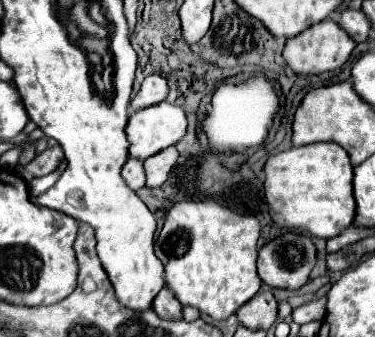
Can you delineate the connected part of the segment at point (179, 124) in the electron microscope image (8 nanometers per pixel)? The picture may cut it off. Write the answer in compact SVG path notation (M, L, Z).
M164 101L164 103L152 105L152 107L140 109L140 111L132 113L128 119L128 127L126 127L126 137L130 143L128 153L134 159L146 159L170 145L176 145L184 137L184 133L186 133L186 115L180 107Z

